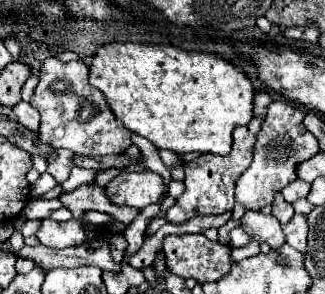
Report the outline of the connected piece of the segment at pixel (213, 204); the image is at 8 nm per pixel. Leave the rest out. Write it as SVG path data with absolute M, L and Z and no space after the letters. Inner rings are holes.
M253 117L251 123L237 127L233 131L233 149L229 155L221 157L221 155L201 155L193 161L189 161L185 165L185 193L177 199L177 203L167 211L167 221L169 223L183 223L195 215L219 215L219 213L227 213L233 209L235 205L235 197L233 197L233 189L235 189L235 181L241 175L241 171L245 171L245 165L251 163L253 157L253 143L255 137L261 129L263 119Z

